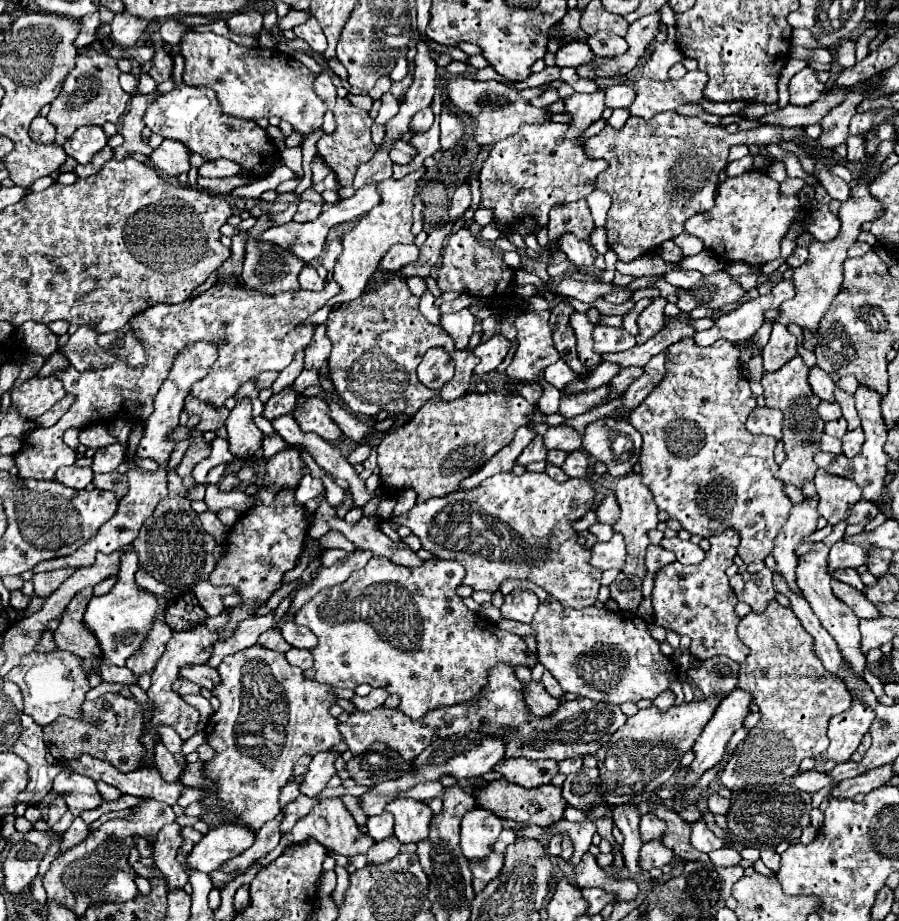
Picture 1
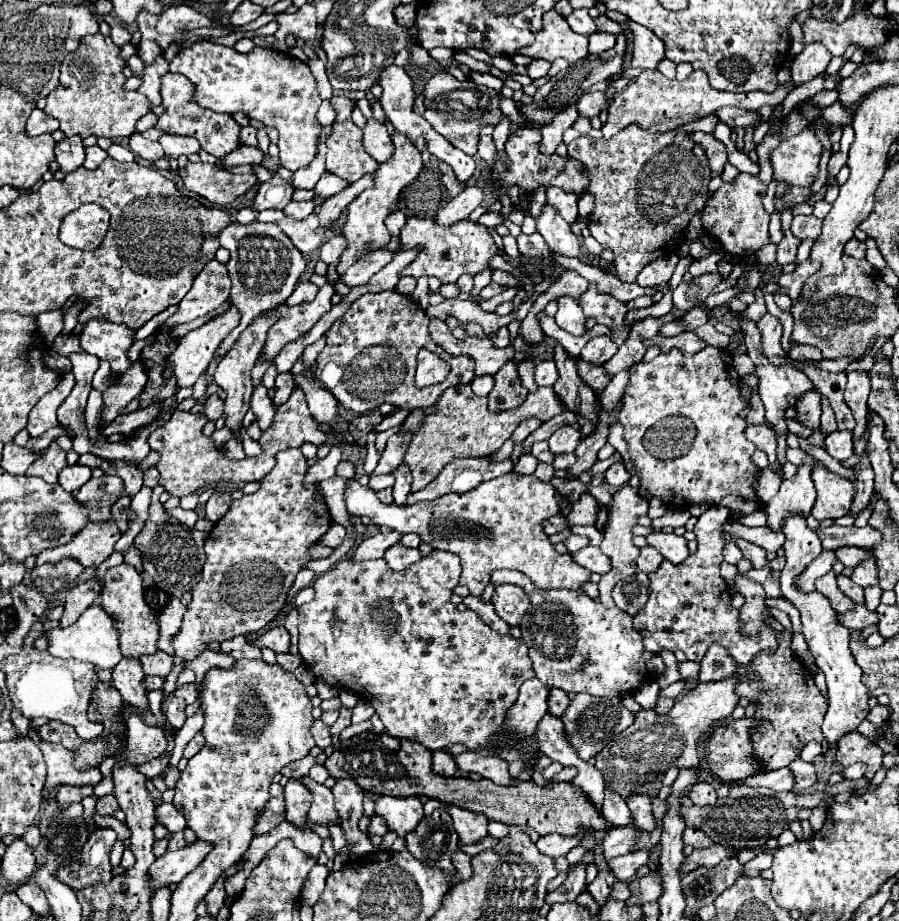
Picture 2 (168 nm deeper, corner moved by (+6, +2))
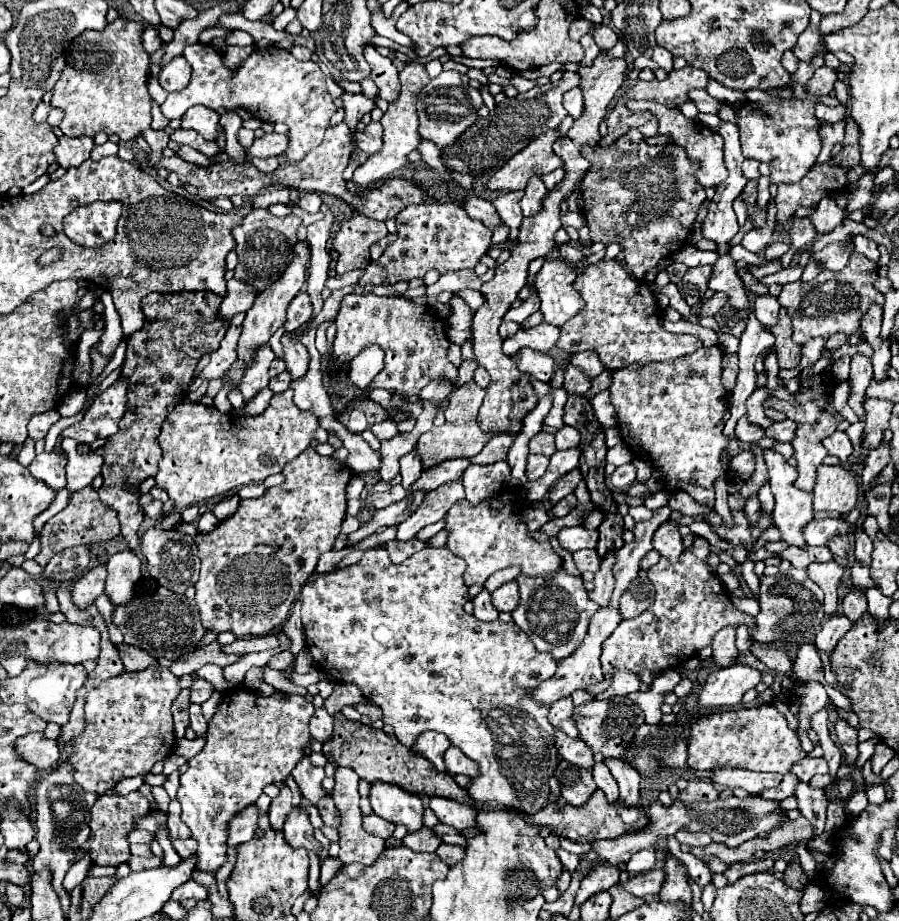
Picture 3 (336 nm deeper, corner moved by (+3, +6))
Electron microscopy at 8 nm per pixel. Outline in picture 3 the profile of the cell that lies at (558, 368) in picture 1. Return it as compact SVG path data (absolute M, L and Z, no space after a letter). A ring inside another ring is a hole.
M523 348L519 352L519 360L517 360L517 368L523 372L529 372L531 376L535 376L541 382L549 382L553 376L553 358L549 354L531 350L531 348Z

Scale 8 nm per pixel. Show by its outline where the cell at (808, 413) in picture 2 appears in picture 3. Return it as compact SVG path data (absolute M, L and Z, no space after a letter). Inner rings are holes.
M783 420L783 422L777 422L777 424L769 426L767 436L775 438L775 440L781 440L781 442L791 442L793 440L793 430L797 430L797 422Z

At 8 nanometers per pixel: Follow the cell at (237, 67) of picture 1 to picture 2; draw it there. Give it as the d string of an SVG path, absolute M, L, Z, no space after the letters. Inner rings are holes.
M198 42L184 48L170 62L170 72L190 78L194 84L194 102L198 106L226 114L244 112L248 118L266 126L276 126L280 132L280 166L296 172L314 160L316 140L322 130L316 112L322 98L306 62L274 48L254 48L248 54L238 54L234 48L222 44Z

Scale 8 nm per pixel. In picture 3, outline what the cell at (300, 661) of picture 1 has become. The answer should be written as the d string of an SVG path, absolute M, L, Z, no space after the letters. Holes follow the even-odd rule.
M283 650L279 654L275 654L271 660L269 660L269 666L275 668L275 670L285 670L287 666L293 664L293 654L289 650Z

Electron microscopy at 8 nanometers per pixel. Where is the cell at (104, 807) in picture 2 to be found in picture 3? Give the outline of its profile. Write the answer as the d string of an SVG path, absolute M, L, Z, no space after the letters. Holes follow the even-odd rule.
M131 792L127 796L99 796L91 810L91 822L89 822L91 838L85 842L85 846L81 846L77 860L83 856L83 852L89 852L93 864L99 866L117 866L121 862L129 862L131 852L129 852L127 832L133 830L135 816L143 816L147 812L149 812L149 802L141 792Z

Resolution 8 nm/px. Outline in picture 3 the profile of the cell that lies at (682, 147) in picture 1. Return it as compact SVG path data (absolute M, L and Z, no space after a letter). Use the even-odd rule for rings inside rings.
M629 130L625 136L617 138L613 146L585 146L585 158L591 162L591 168L581 182L581 194L585 200L583 214L591 230L591 240L603 242L605 246L613 242L623 246L629 274L633 274L637 280L643 280L647 272L655 268L663 258L679 252L691 234L699 206L705 200L705 188L693 178L697 172L697 162L693 162L673 142L665 146L649 146L639 130Z

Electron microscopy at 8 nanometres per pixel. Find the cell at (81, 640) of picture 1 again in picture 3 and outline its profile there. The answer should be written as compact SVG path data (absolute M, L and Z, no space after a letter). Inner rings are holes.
M97 566L93 570L89 570L85 576L81 576L73 590L73 602L79 608L87 608L95 602L95 598L99 598L103 594L103 584L105 584L105 566Z

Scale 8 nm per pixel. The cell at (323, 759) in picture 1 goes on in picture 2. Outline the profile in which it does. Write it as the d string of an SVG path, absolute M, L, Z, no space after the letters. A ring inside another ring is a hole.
M288 780L288 784L284 786L284 798L286 798L286 822L298 828L306 828L310 790L306 790L306 786L302 786L300 780Z

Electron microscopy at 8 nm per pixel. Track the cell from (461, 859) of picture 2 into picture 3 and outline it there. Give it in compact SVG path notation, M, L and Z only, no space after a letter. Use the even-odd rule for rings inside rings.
M441 844L437 850L437 856L447 864L447 866L455 866L457 862L461 862L461 858L465 858L465 850L461 846L453 846L453 844Z

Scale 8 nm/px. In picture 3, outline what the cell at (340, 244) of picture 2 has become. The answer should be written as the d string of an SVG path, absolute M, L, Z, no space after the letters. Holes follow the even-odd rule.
M353 214L345 220L339 232L333 236L333 250L337 252L337 274L365 268L369 258L369 248L377 240L387 236L387 228L383 222L373 218L365 218L363 214Z

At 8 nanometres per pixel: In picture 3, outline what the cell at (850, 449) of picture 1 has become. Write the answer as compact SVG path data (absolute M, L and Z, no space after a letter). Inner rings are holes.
M835 430L831 436L827 436L823 440L823 446L829 450L829 454L837 456L841 462L847 462L851 452L853 452L853 444L851 444L849 436L841 430Z

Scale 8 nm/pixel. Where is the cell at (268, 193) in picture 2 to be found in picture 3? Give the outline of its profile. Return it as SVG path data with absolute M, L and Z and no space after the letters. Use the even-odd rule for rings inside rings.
M253 158L251 160L261 172L265 172L265 174L269 174L269 172L273 172L273 170L277 170L277 166L279 166L279 158Z

